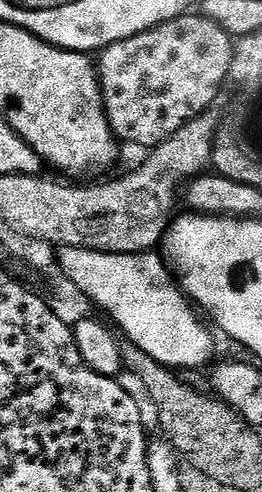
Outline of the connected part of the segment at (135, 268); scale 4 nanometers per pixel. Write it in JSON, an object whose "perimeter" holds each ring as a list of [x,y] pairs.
{"perimeter":[[[63,246],[57,251],[57,267],[92,303],[111,314],[127,341],[156,362],[171,370],[183,370],[198,368],[211,358],[212,336],[198,322],[195,309],[174,283],[171,269],[159,253],[118,254]]]}

